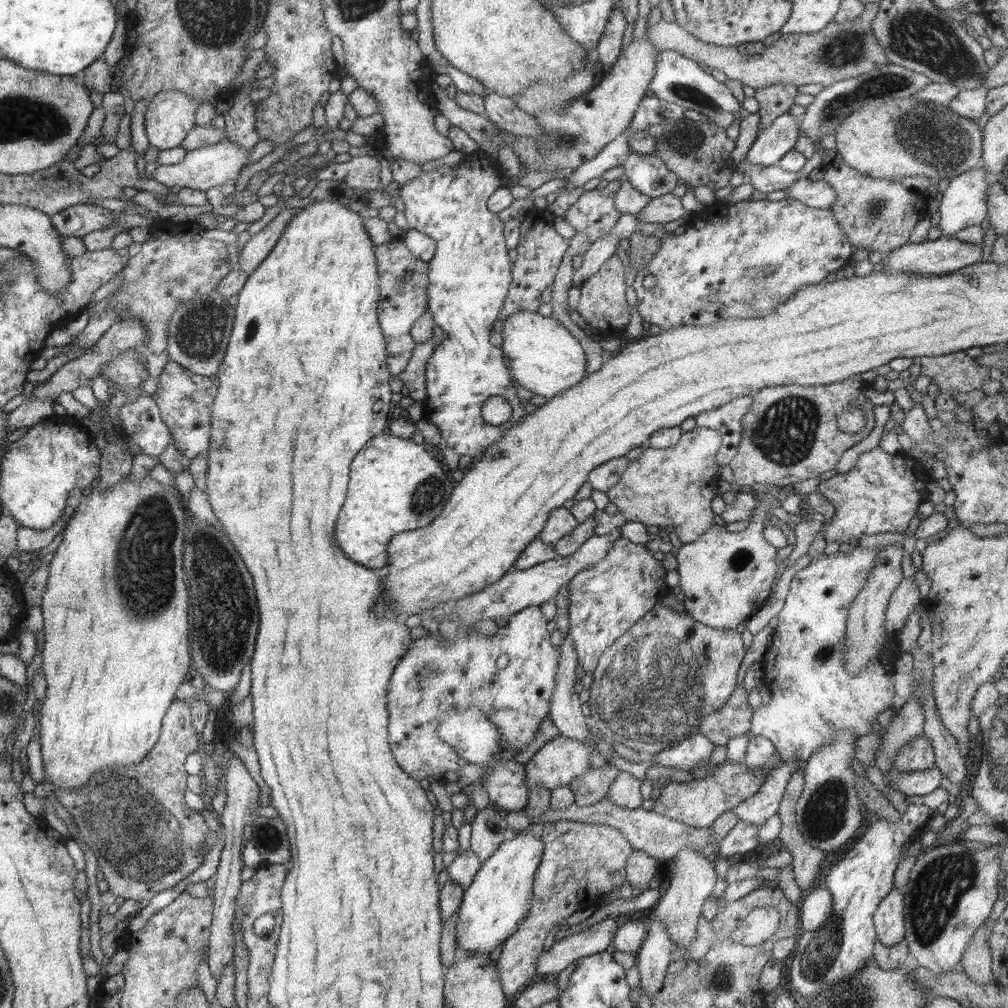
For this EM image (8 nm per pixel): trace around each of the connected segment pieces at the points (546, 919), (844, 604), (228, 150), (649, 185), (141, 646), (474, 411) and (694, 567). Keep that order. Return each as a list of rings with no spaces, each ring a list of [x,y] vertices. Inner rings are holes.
[[[550,822],[544,824],[542,834],[543,855],[535,872],[533,884],[533,900],[526,919],[518,927],[518,931],[504,942],[504,948],[498,958],[498,977],[504,996],[509,997],[518,994],[523,988],[533,983],[536,976],[536,963],[542,953],[544,944],[551,939],[552,930],[561,921],[581,909],[588,909],[593,904],[599,904],[606,894],[617,893],[622,882],[627,878],[625,871],[626,861],[630,853],[635,849],[617,828],[607,824],[574,823],[574,822]]]
[[[857,546],[852,552],[836,551],[829,556],[822,554],[811,560],[809,566],[798,570],[790,581],[788,594],[778,614],[779,623],[774,629],[772,644],[761,661],[764,668],[761,686],[770,690],[772,699],[767,706],[761,705],[753,712],[751,727],[747,732],[750,736],[762,736],[771,740],[783,761],[792,757],[806,761],[818,746],[833,741],[833,734],[838,729],[850,729],[860,736],[870,734],[878,714],[892,707],[895,693],[892,675],[895,673],[895,662],[899,656],[897,648],[900,646],[896,632],[885,630],[879,657],[869,660],[858,674],[852,676],[845,669],[845,634],[849,608],[861,588],[864,588],[878,552],[883,547],[886,546]]]
[[[224,138],[216,144],[186,151],[184,160],[177,164],[160,165],[151,173],[150,177],[167,187],[181,186],[181,188],[192,188],[206,192],[209,188],[226,184],[228,180],[236,182],[242,168],[248,165],[249,152],[250,150],[240,149],[238,145],[234,145]]]
[[[631,150],[623,167],[630,184],[652,199],[671,193],[680,184],[677,174],[655,155],[638,154]]]
[[[146,475],[144,480],[140,480],[140,482],[132,482],[132,480],[128,480],[128,477],[124,477],[123,480],[120,480],[116,486],[112,486],[112,488],[96,488],[89,496],[83,498],[80,505],[75,508],[71,519],[67,522],[67,527],[63,530],[62,541],[58,548],[56,548],[56,552],[54,552],[54,558],[52,562],[50,562],[50,572],[47,578],[47,585],[42,594],[41,598],[41,609],[43,614],[43,631],[44,631],[44,646],[43,655],[42,655],[42,664],[44,674],[47,680],[47,691],[46,691],[46,699],[44,699],[44,703],[37,704],[36,709],[36,741],[40,742],[41,752],[42,752],[42,760],[43,766],[45,770],[45,778],[44,782],[52,782],[52,784],[56,784],[58,790],[66,789],[68,792],[73,792],[75,788],[78,788],[81,784],[84,784],[86,781],[89,781],[90,777],[93,777],[93,774],[96,773],[104,773],[108,772],[116,767],[128,766],[132,763],[139,763],[145,756],[153,749],[153,746],[157,744],[157,741],[160,740],[160,726],[163,725],[162,718],[164,718],[164,714],[166,714],[166,710],[168,710],[168,706],[173,705],[174,703],[174,694],[176,694],[176,690],[178,690],[178,686],[182,684],[182,680],[186,678],[186,674],[188,674],[188,670],[190,670],[190,664],[192,664],[193,658],[190,658],[190,649],[191,642],[190,638],[190,622],[188,622],[188,608],[190,608],[190,602],[188,602],[188,586],[186,586],[186,582],[184,582],[184,568],[182,568],[182,542],[184,542],[184,532],[186,532],[186,512],[184,512],[184,508],[180,506],[180,498],[176,496],[176,494],[172,494],[170,492],[170,488],[168,486],[162,486],[160,482],[151,478],[150,475]]]
[[[477,150],[473,156],[466,154],[465,161],[455,168],[443,167],[432,172],[422,171],[414,179],[400,185],[399,196],[405,204],[404,214],[409,229],[421,231],[435,240],[436,250],[432,260],[428,261],[428,286],[426,287],[427,310],[431,312],[433,323],[440,326],[446,333],[444,340],[431,354],[426,363],[426,398],[422,402],[423,418],[436,424],[442,440],[453,448],[458,456],[470,456],[473,462],[480,461],[488,447],[494,442],[500,442],[506,431],[520,423],[529,415],[522,405],[516,389],[518,385],[513,380],[506,363],[503,350],[490,343],[492,324],[498,320],[498,312],[504,304],[512,280],[511,268],[513,254],[505,243],[504,222],[498,214],[487,207],[487,200],[494,191],[502,186],[504,175],[498,162],[493,162]],[[491,396],[505,398],[513,408],[510,420],[500,427],[484,422],[481,406]]]
[[[772,494],[766,496],[766,500],[758,501],[745,530],[730,532],[726,531],[725,526],[720,527],[715,523],[698,540],[673,551],[678,560],[679,585],[685,594],[685,610],[710,628],[736,629],[740,622],[760,610],[770,596],[779,562],[777,548],[766,540],[763,533],[768,524],[768,511],[775,500]]]

